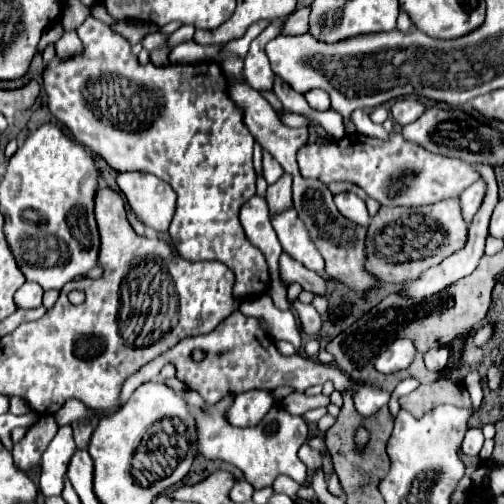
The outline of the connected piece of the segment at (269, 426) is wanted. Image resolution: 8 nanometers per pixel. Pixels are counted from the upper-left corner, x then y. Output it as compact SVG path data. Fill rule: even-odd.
M226 400L210 406L204 412L196 412L198 432L200 432L200 452L206 458L220 458L224 462L234 464L246 476L246 480L256 488L268 488L276 480L276 476L286 474L298 484L306 480L306 466L298 458L300 446L308 440L308 424L300 416L292 416L284 410L276 410L264 416L264 420L254 428L236 428L224 420Z

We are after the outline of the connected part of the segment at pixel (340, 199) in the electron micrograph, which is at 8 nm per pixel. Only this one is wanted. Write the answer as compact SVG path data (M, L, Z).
M342 192L342 194L336 194L334 196L334 202L340 210L342 216L346 216L348 220L356 222L356 224L362 224L366 226L370 222L370 214L366 210L366 204L362 198L358 198L356 194L352 192Z

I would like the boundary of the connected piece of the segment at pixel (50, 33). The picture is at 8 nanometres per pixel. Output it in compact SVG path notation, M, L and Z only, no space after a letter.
M60 22L54 23L52 28L48 28L48 30L42 34L42 40L40 40L40 44L38 44L38 52L42 54L48 44L56 44L64 32L65 30Z

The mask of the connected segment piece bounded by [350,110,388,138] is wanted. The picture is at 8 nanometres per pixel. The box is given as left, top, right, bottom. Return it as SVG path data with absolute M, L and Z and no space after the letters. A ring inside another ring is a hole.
M354 110L354 112L350 114L350 120L352 120L352 124L356 126L356 130L358 130L360 134L376 136L376 138L388 138L388 132L384 130L384 126L374 124L364 110Z

